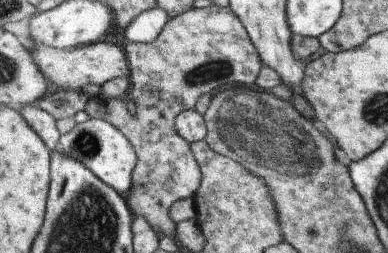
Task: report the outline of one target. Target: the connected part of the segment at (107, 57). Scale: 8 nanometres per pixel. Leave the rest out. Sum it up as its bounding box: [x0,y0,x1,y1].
[24,38,130,90]

